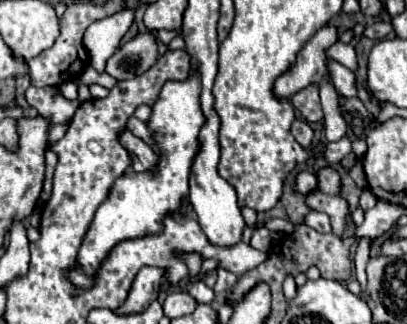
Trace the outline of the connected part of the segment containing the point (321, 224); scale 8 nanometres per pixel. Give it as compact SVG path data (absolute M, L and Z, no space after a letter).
M310 212L306 218L304 218L304 224L318 230L318 232L330 232L330 218L324 214L324 212Z

